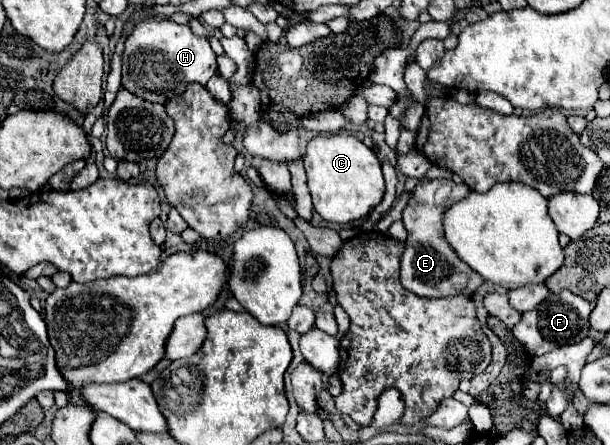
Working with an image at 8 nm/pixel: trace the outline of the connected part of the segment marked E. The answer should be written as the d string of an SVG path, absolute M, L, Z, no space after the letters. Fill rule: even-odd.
M421 179L413 189L413 199L403 209L403 225L409 233L407 247L401 257L401 283L407 291L421 297L447 297L447 295L473 295L473 291L483 283L483 279L465 265L447 245L441 229L441 205L435 199L441 181Z

